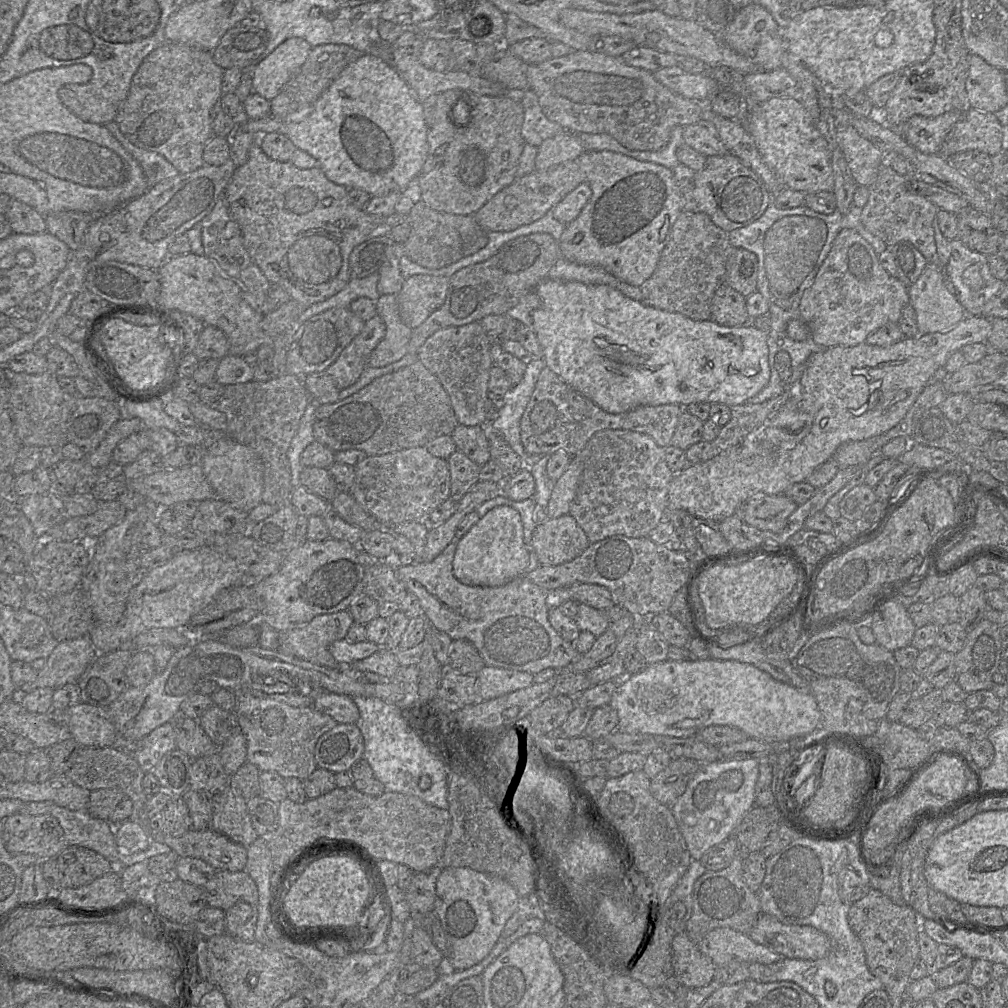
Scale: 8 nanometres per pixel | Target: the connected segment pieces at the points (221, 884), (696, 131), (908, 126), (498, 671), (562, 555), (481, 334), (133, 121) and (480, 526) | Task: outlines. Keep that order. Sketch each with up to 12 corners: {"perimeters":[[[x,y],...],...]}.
{"perimeters":[[[245,870],[216,871],[202,888],[207,906],[223,911],[258,903]],[[704,123],[684,126],[686,145],[706,157],[729,153]],[[964,111],[912,116],[891,127],[924,154],[939,154]],[[486,665],[476,674],[479,700],[526,688],[533,674]],[[569,514],[532,535],[535,563],[568,562],[590,544]],[[478,321],[432,334],[418,360],[457,421],[489,422],[491,339]],[[166,42],[115,121],[179,173],[204,165],[223,74]],[[489,510],[458,540],[455,578],[500,586],[533,566],[518,511]]]}

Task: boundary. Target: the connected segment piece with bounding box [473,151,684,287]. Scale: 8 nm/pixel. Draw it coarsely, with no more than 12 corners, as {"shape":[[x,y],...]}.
{"shape":[[612,151],[516,178],[473,216],[487,232],[592,196],[561,258],[640,287],[683,192],[665,166]]}

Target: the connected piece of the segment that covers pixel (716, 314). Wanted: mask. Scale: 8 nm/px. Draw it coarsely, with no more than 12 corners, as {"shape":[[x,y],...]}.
{"shape":[[725,284],[710,319],[726,327],[751,323],[746,297]]}

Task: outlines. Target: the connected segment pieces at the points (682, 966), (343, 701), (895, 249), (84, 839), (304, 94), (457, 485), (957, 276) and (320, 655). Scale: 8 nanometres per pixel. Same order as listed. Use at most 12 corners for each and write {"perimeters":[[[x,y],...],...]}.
{"perimeters":[[[685,931],[674,935],[673,973],[684,988],[714,980],[716,965]],[[322,691],[311,706],[340,724],[355,724],[352,697]],[[908,241],[891,247],[897,278],[914,284],[928,263]],[[53,805],[66,847],[81,846],[125,868],[173,852],[151,840],[145,851],[125,852],[115,827],[87,810]],[[344,44],[311,48],[271,100],[271,115],[312,106],[364,53]],[[456,450],[447,459],[450,499],[479,481],[480,467]],[[957,239],[949,245],[945,274],[966,315],[1005,282],[991,274],[986,255]],[[348,610],[278,632],[278,651],[339,668],[329,646],[353,623]]]}

